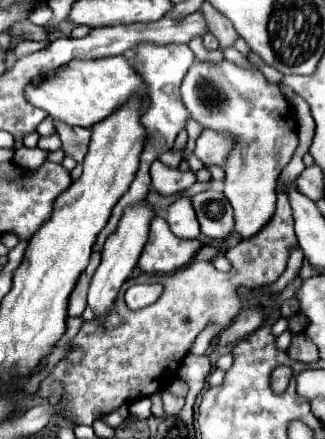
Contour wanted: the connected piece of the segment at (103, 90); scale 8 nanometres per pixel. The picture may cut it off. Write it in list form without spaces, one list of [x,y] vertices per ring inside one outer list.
[[[113,56],[89,62],[69,62],[69,66],[61,66],[57,74],[25,86],[25,100],[45,110],[55,122],[91,128],[93,124],[107,118],[113,110],[123,106],[133,94],[141,94],[141,90],[145,90],[145,84],[135,68],[129,66],[123,56]]]

